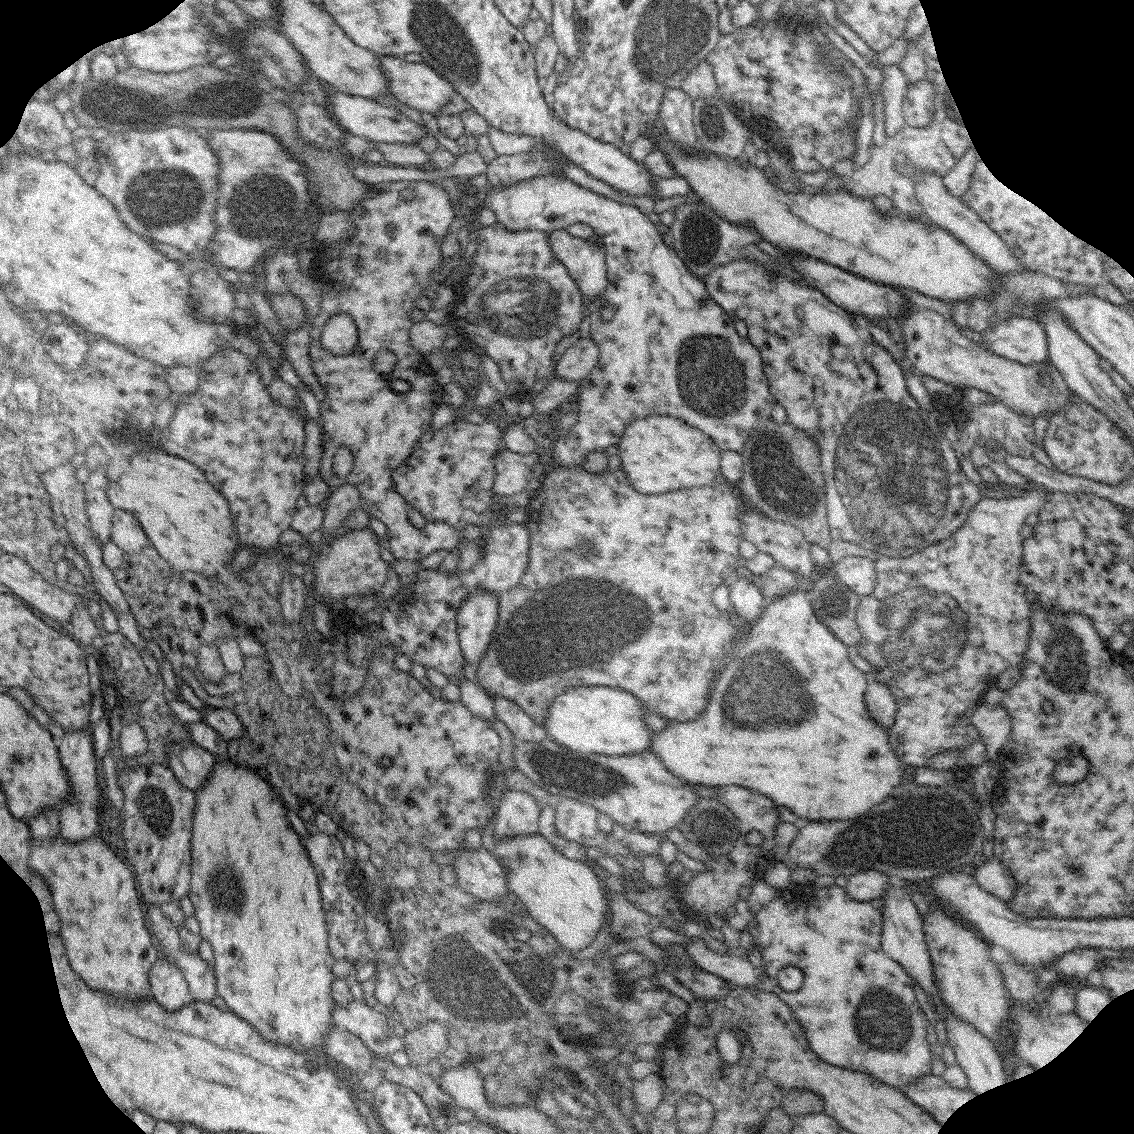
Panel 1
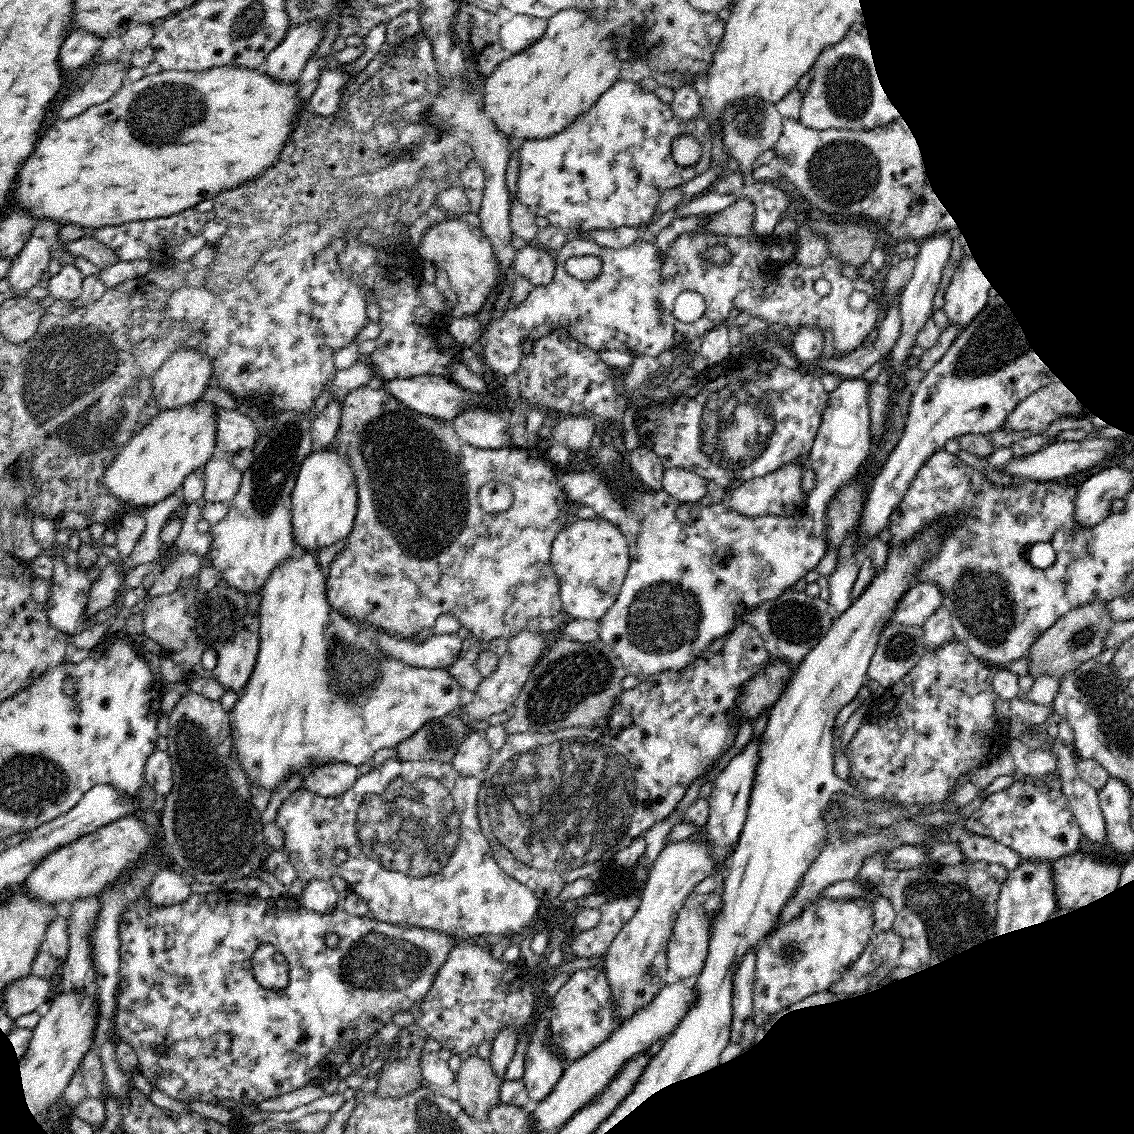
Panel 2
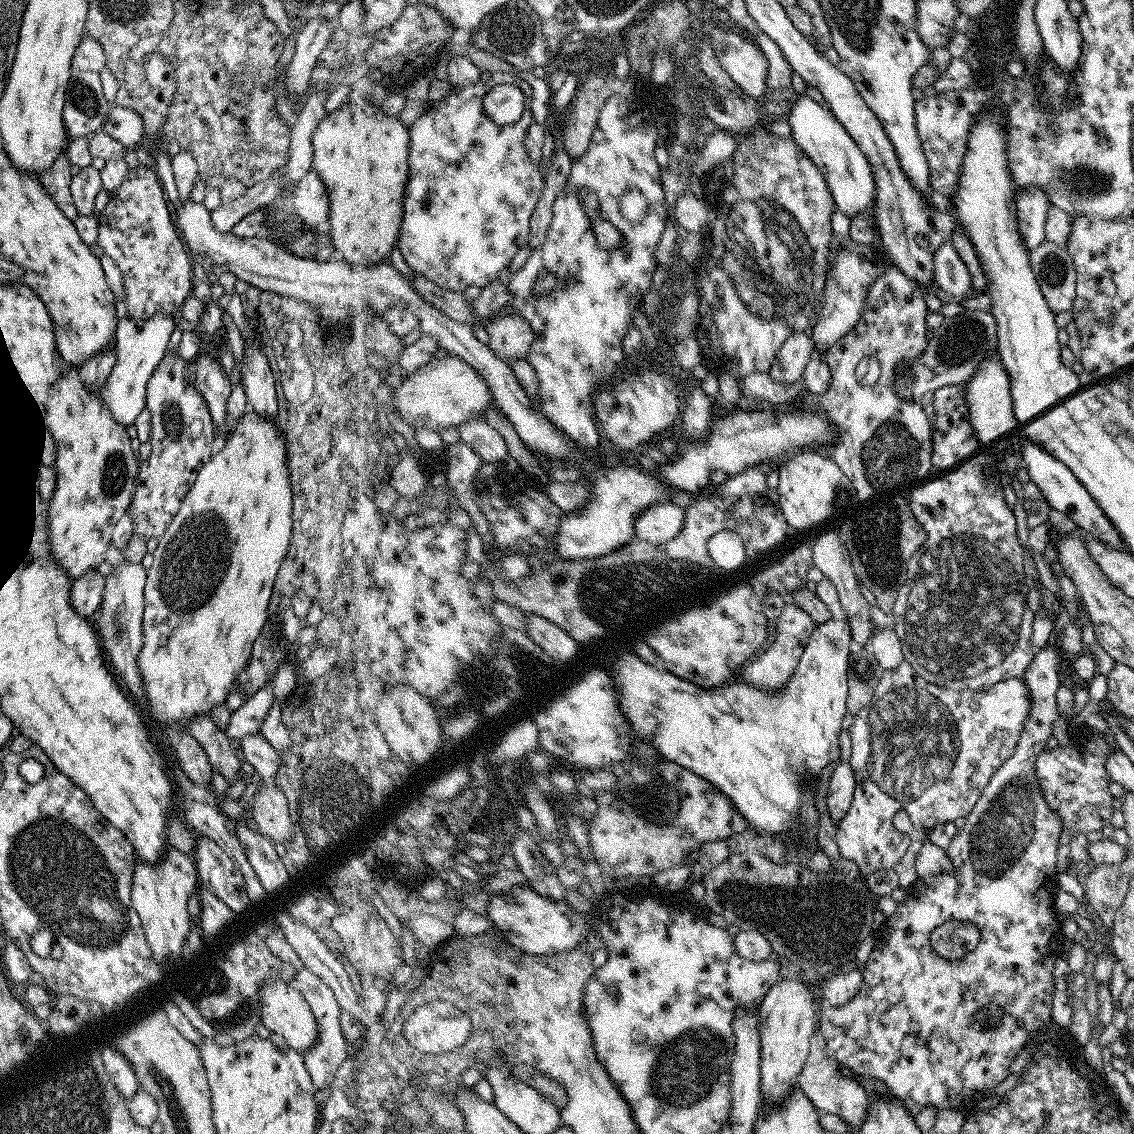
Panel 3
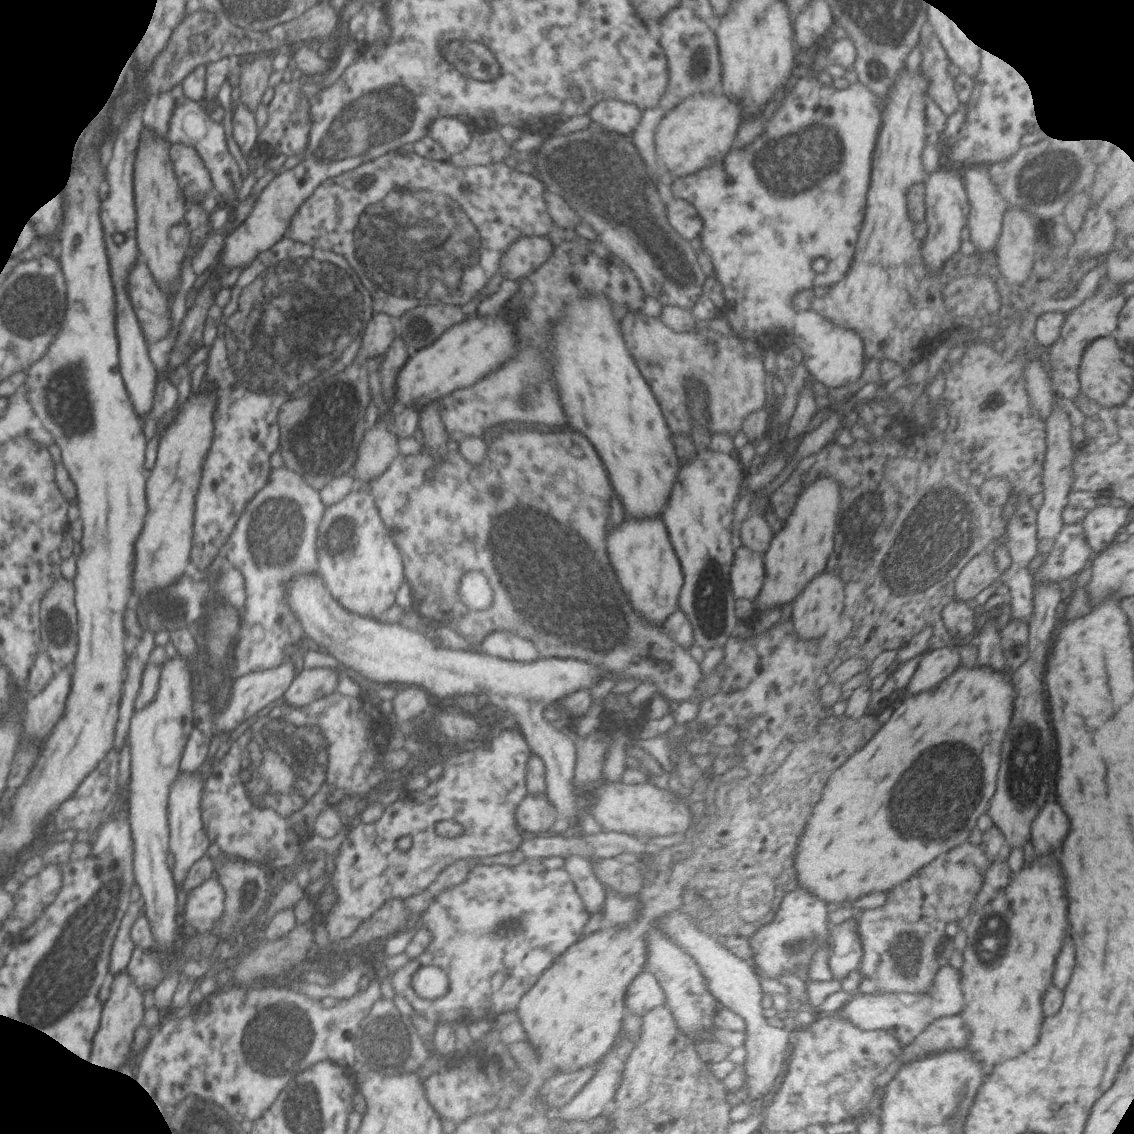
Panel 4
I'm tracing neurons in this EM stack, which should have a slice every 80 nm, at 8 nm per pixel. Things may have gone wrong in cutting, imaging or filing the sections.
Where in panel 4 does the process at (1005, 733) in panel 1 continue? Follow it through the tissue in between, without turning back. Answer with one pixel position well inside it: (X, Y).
(451, 133)

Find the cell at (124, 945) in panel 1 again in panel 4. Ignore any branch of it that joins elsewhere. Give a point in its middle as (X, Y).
(1011, 952)

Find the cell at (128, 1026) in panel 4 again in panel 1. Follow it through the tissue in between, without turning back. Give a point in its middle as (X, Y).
(420, 84)

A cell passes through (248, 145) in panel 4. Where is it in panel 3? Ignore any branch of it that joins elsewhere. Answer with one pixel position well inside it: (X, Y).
(1127, 776)

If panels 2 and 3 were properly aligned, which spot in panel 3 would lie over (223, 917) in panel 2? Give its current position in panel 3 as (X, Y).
(889, 958)

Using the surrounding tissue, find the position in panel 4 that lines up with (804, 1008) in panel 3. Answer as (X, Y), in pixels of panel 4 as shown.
(672, 131)

